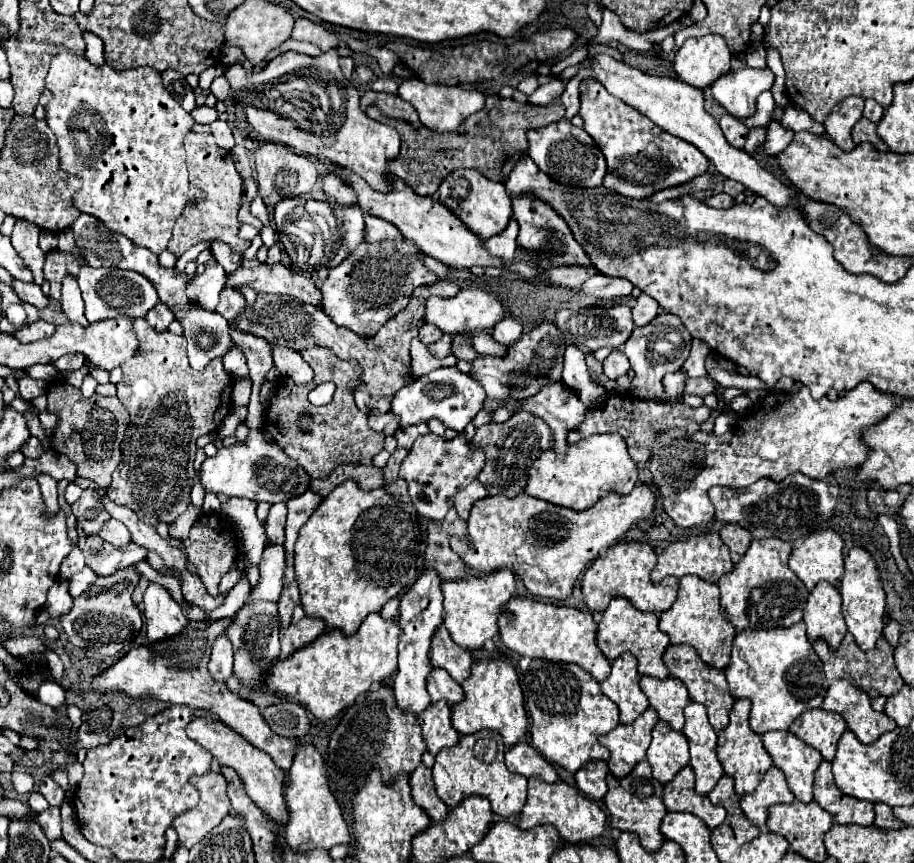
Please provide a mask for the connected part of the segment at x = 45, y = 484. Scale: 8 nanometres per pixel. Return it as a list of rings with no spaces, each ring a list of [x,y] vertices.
[[[39,476],[37,478],[41,492],[43,492],[43,502],[47,508],[47,516],[55,516],[61,508],[57,504],[57,480],[51,476]]]

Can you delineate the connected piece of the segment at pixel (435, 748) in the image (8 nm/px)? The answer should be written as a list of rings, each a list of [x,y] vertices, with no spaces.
[[[435,702],[419,714],[419,726],[423,730],[423,740],[427,750],[435,756],[441,748],[453,746],[459,740],[457,730],[451,724],[451,708],[447,702]]]

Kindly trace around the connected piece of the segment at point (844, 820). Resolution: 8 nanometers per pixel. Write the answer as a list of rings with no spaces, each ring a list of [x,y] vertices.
[[[821,762],[815,772],[815,784],[813,784],[813,800],[825,808],[837,824],[859,824],[859,826],[871,826],[875,820],[873,804],[865,800],[857,800],[853,796],[841,794],[841,790],[833,782],[831,764]]]

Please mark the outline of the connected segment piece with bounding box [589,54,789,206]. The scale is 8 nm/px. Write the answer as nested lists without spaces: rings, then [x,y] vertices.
[[[607,54],[593,56],[589,60],[589,70],[613,96],[617,96],[623,102],[627,102],[629,106],[637,108],[643,116],[653,120],[665,132],[695,144],[717,166],[717,172],[721,172],[723,176],[741,182],[745,188],[753,190],[759,196],[765,196],[775,206],[785,206],[789,202],[789,188],[783,182],[779,182],[771,172],[763,170],[751,154],[747,154],[745,150],[733,148],[725,140],[717,120],[713,116],[709,116],[703,108],[703,104],[705,104],[703,88],[693,88],[677,78],[651,76],[651,74],[641,72],[641,70],[637,70],[625,62],[619,62]]]

